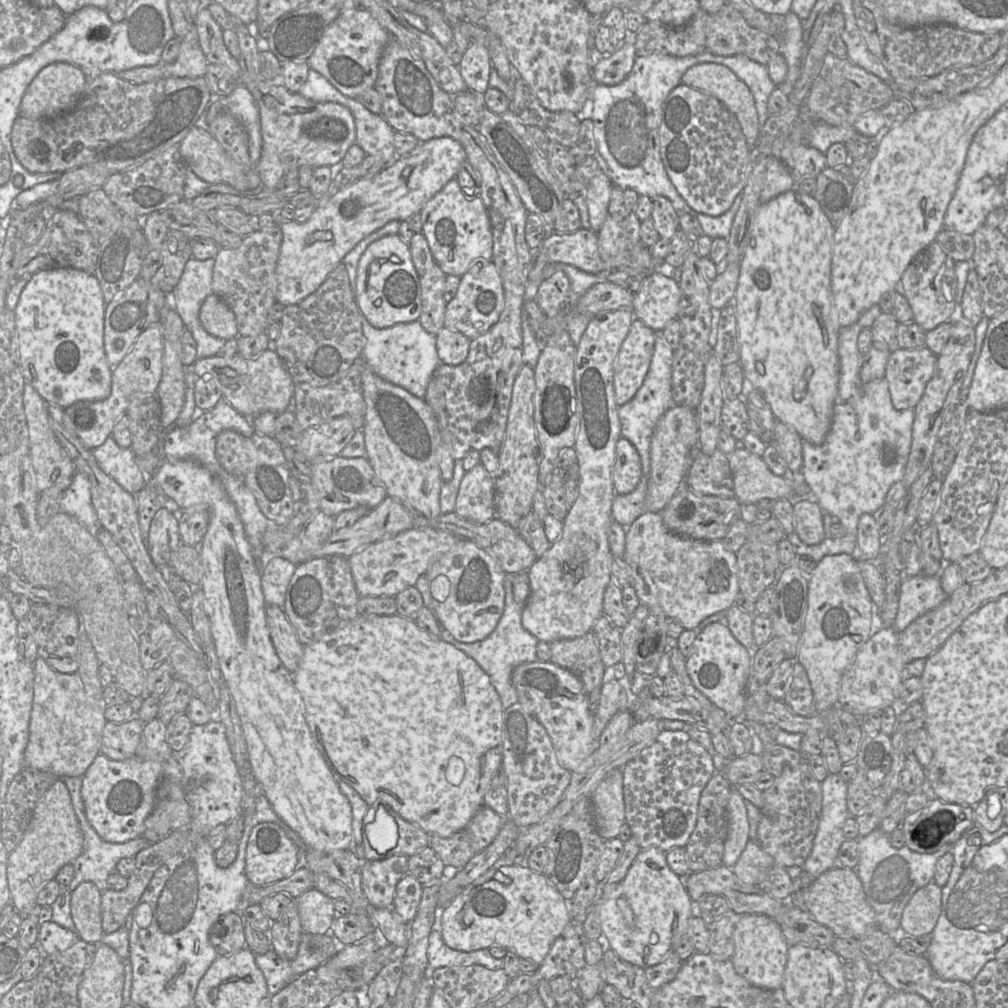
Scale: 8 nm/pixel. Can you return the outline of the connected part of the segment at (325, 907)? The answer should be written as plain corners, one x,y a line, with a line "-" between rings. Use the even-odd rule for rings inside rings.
312,888
296,899
304,932
314,935
330,933
336,917
334,900

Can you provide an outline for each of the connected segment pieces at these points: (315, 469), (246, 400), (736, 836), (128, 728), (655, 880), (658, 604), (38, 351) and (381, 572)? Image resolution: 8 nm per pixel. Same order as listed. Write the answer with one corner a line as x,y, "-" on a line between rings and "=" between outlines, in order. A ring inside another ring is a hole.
337,455
314,459
310,462
310,467
320,510
332,517
358,506
366,506
372,510
388,496
366,457
344,458
=
268,348
255,357
244,357
237,353
229,358
217,355
196,359
193,369
198,377
214,378
223,399
246,418
253,418
263,412
279,415
287,411
294,396
296,384
274,348
=
734,788
727,804
727,819
728,834
724,845
722,865
732,868
750,840
745,800
=
136,715
131,719
115,723
107,721
100,746
100,753
115,761
132,757
141,741
145,723
=
648,847
645,849
641,849
633,863
631,864
626,876
622,881
620,881
614,890
612,890
609,894
601,894
601,884
600,884
600,897
597,898
595,903
592,906
592,909
598,915
603,934
607,937
610,948
621,958
622,960
631,963
640,968
647,968
654,966
661,961
663,961
666,956
675,950
679,941
687,936
687,928
688,928
688,920
694,915
694,902
691,900
685,886
683,878
676,875
668,866
666,861
666,853
657,847
=
645,512
639,516
629,527
626,528
626,546
623,555
624,561
629,565
632,572
631,586
634,588
641,604
647,606
650,613
656,615
666,615
666,617
676,618
685,629
695,629
704,619
718,613
726,611
735,604
736,595
740,592
737,573
736,554
725,548
721,540
696,540
678,535
670,531
664,524
661,513
=
56,268
36,272
21,292
14,310
21,372
48,404
62,409
82,400
100,401
111,393
112,369
104,350
106,302
95,274
74,268
=
413,527
393,537
367,545
348,557
352,578
359,596
395,597
425,574
431,564
447,553
459,538
431,527

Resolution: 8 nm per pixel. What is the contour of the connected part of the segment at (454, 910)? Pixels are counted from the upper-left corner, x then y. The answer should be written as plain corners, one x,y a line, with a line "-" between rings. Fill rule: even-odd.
519,864
501,866
500,868
492,866
443,909
441,935
444,943
454,950
471,952
489,949
492,946
501,946
520,958
531,959
540,965
553,942
570,920
571,904
564,899
543,873
536,873

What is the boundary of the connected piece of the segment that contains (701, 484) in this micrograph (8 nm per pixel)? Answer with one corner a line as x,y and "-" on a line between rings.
718,449
711,455
700,452
694,458
684,484
697,494
722,498
735,497
728,457

